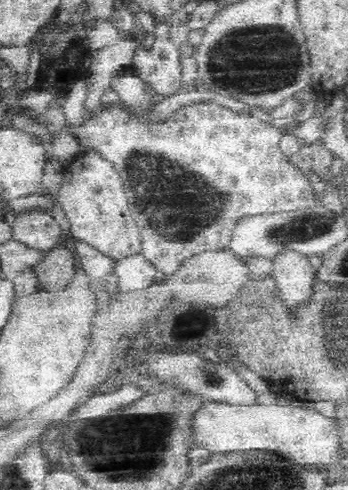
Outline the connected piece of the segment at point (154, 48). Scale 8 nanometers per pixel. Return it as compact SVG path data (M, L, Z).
M160 19L156 31L132 57L132 73L160 98L183 90L177 44L169 37L168 26Z

